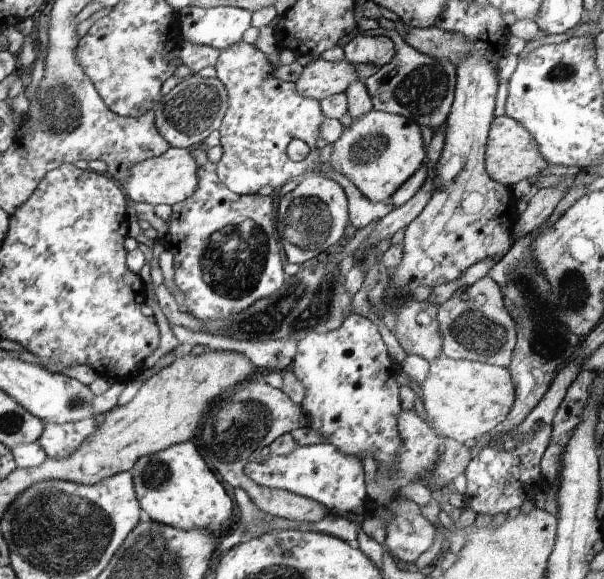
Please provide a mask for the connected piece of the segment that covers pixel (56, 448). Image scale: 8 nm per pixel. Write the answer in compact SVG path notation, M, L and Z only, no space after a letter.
M88 417L64 424L49 422L37 443L48 457L69 457L96 430L96 419Z

